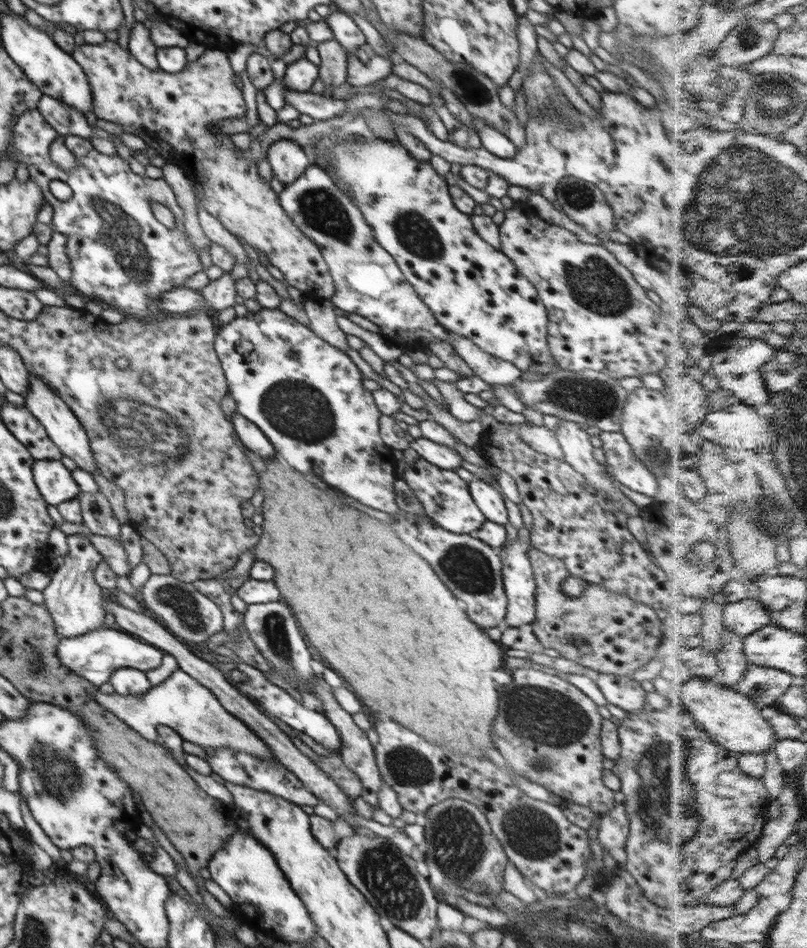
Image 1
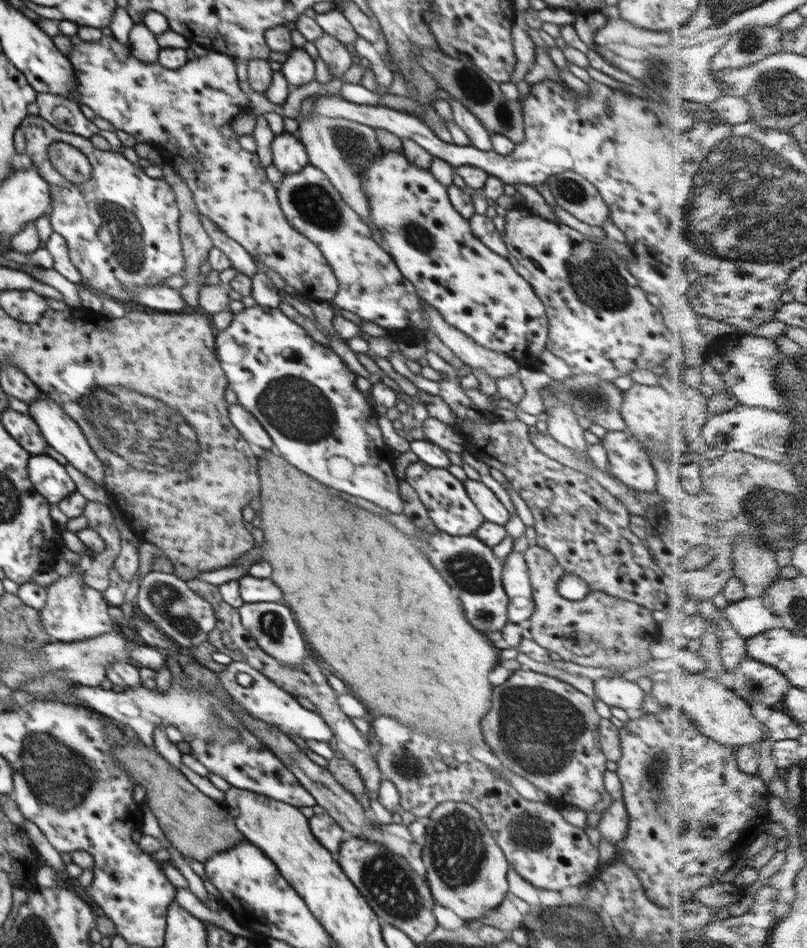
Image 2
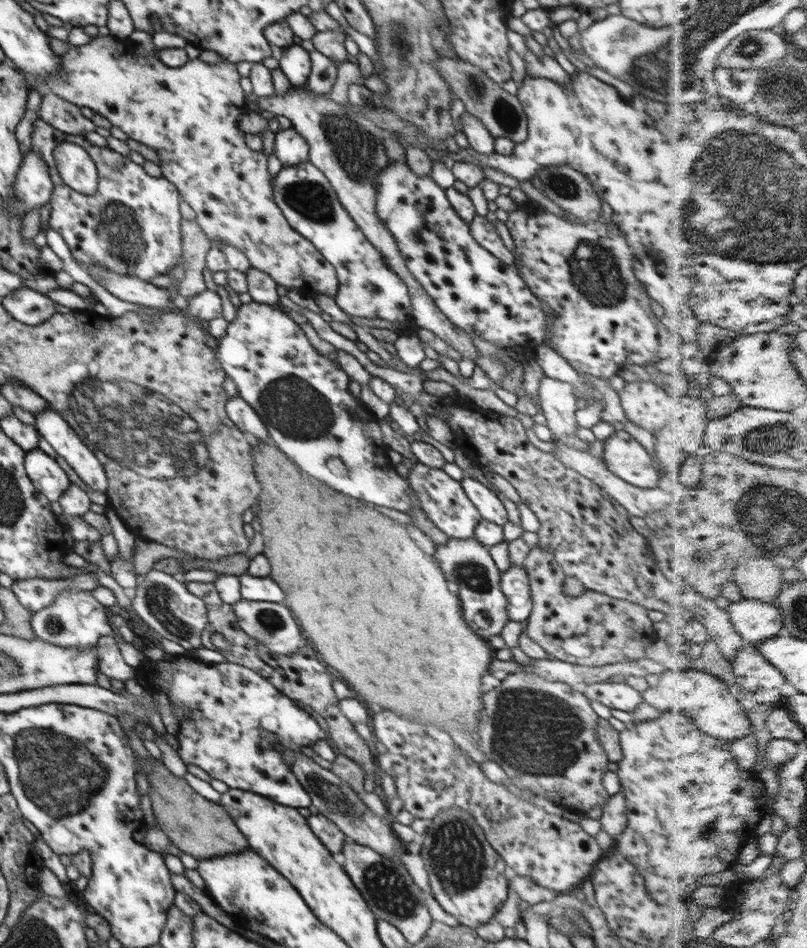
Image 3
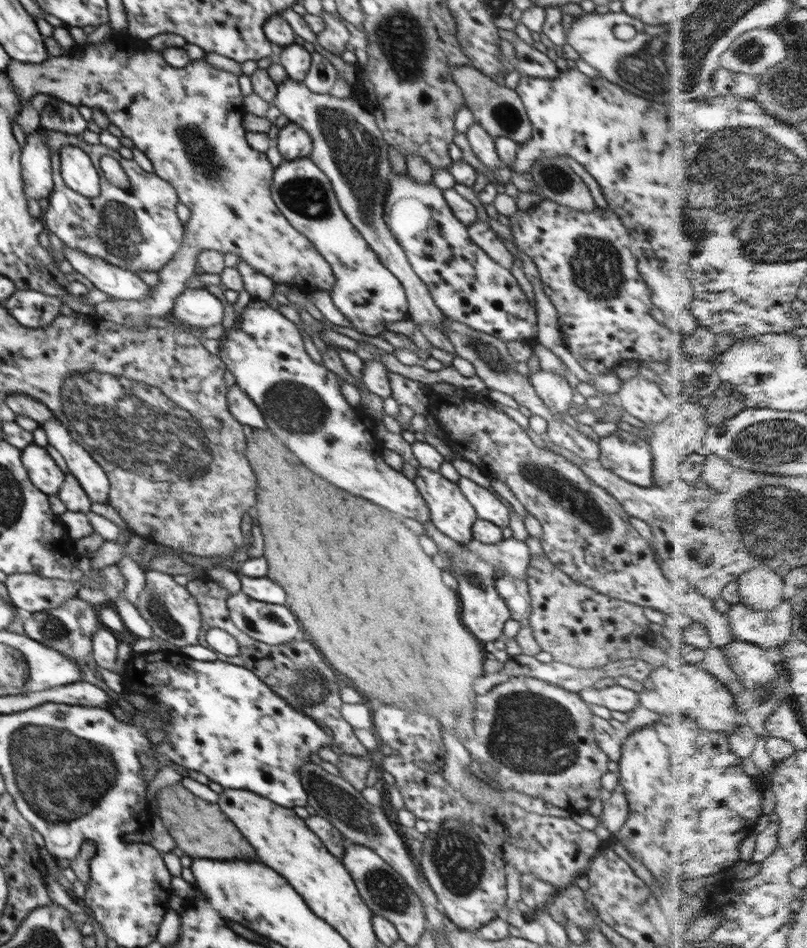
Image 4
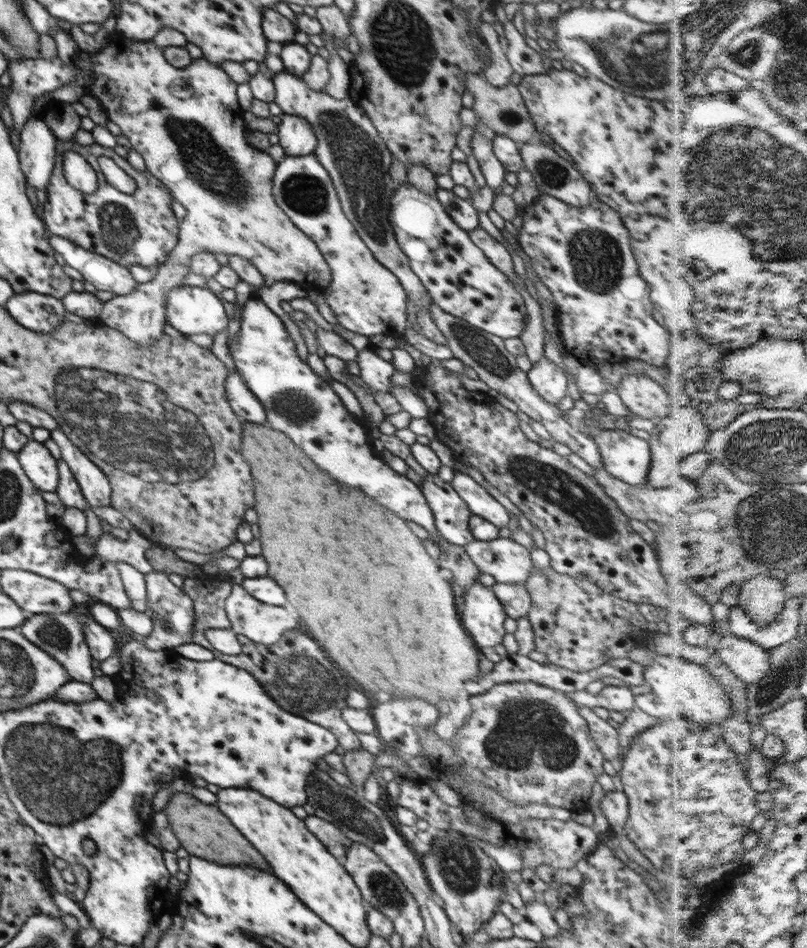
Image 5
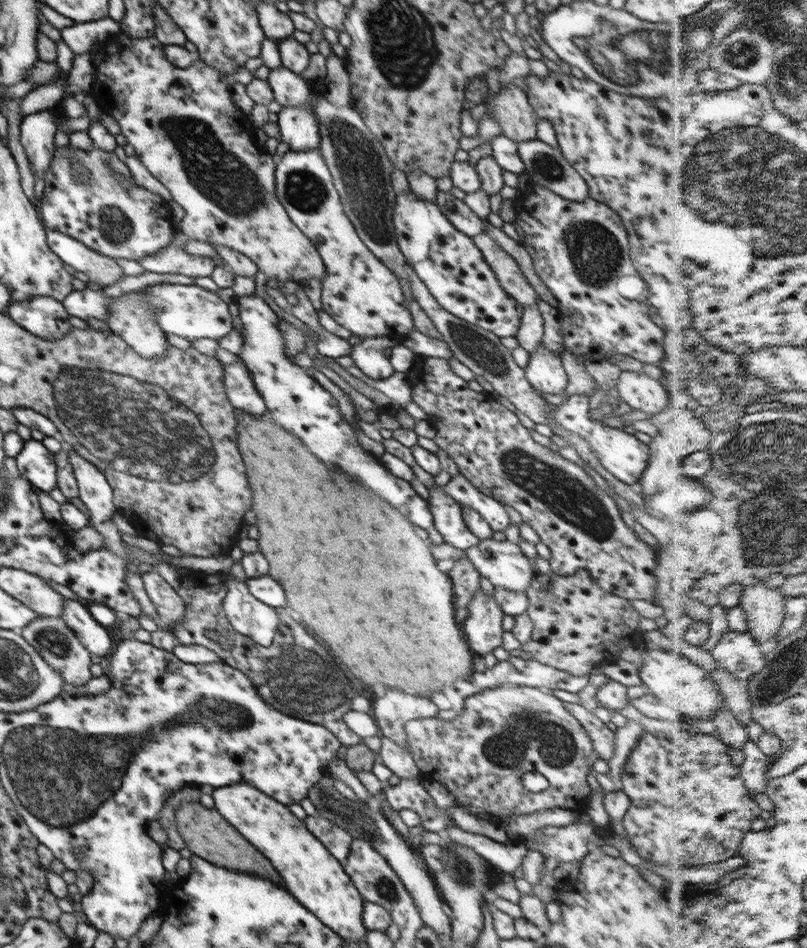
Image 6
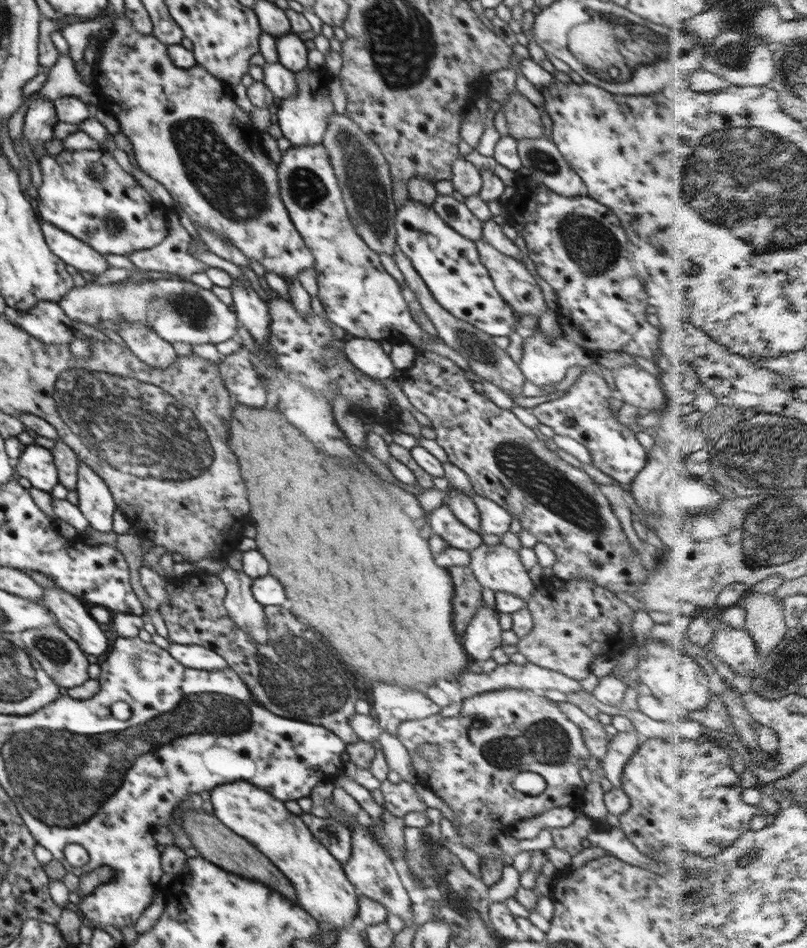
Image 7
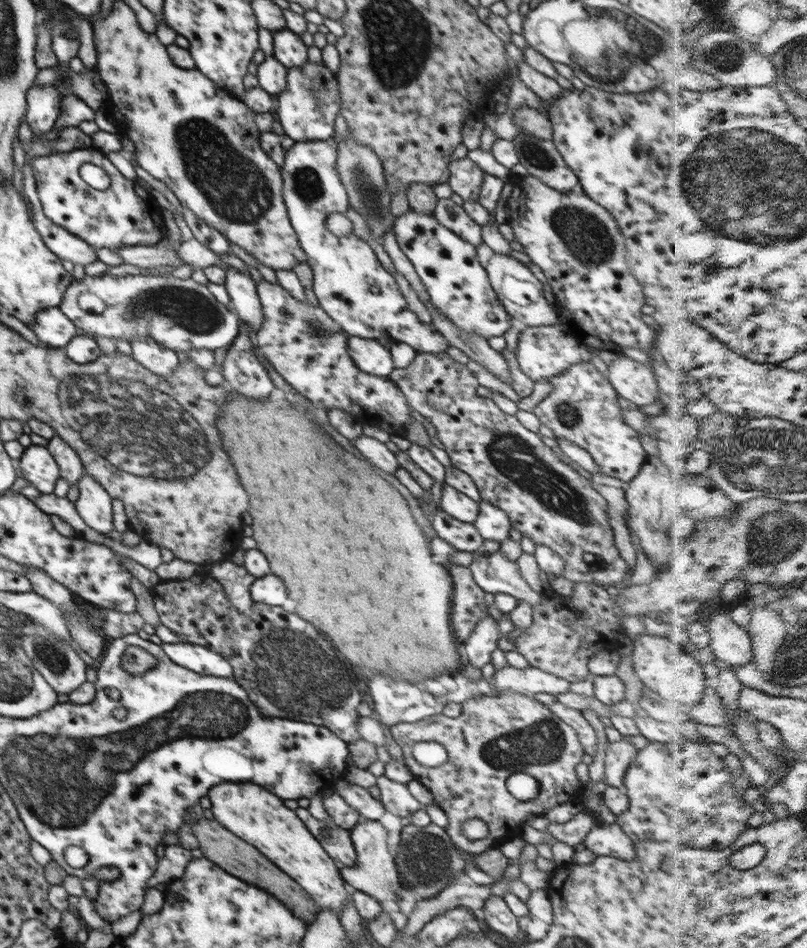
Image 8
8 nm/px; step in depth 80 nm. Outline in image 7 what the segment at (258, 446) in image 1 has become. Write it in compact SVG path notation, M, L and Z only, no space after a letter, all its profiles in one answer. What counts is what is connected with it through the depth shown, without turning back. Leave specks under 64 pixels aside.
M242 347L236 353L222 357L220 374L233 404L260 408L266 404L268 392L265 380L257 373L249 352Z

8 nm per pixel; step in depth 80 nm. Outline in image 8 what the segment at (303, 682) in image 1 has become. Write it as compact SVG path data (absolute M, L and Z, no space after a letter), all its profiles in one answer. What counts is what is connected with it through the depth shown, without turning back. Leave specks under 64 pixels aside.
M229 559L206 566L206 571L223 586L232 607L238 613L242 615L252 613L253 601L250 585L255 581L255 576L252 576L243 566L235 565Z

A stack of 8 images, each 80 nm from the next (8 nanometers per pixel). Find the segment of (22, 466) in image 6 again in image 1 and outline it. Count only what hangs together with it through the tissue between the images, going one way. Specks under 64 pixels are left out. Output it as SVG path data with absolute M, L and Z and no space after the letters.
M35 460L33 479L47 504L58 506L81 493L71 471L58 460Z

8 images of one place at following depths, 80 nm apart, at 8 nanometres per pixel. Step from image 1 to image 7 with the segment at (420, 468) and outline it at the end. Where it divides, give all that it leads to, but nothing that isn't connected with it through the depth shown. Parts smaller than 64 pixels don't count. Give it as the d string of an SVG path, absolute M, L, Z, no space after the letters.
M444 502L430 514L430 524L432 533L441 536L454 548L470 552L483 543L482 534L462 524Z

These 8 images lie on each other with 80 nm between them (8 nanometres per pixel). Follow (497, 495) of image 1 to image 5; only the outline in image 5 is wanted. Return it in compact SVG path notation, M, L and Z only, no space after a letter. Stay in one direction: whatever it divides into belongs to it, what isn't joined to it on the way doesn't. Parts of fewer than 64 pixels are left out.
M456 471L450 484L459 497L466 502L473 514L485 518L499 529L509 526L510 514L508 510L472 477Z

